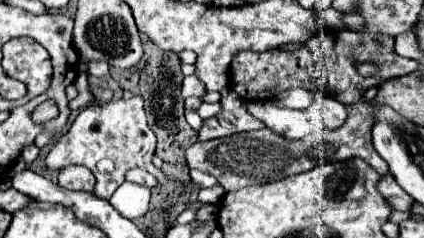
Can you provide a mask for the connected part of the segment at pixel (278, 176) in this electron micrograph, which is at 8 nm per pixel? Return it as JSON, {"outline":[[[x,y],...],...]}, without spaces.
{"outline":[[[358,102],[350,106],[346,124],[338,130],[320,134],[320,142],[314,142],[310,136],[306,136],[304,140],[278,138],[278,134],[266,128],[260,128],[256,132],[242,132],[226,138],[216,138],[208,142],[196,142],[194,146],[190,146],[190,150],[186,150],[186,162],[196,170],[212,174],[226,192],[234,192],[254,184],[268,184],[272,180],[282,180],[282,178],[306,172],[318,164],[340,162],[354,156],[360,156],[362,160],[366,160],[380,174],[388,174],[386,162],[382,162],[382,158],[372,146],[370,112],[372,112],[372,104],[368,102]]]}

